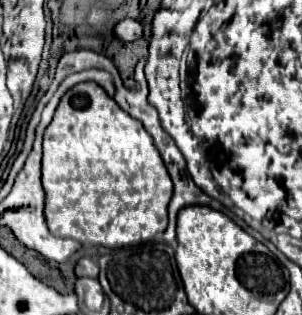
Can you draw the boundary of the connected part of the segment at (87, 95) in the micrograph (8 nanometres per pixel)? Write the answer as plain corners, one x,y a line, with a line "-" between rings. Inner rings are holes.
81,82
63,94
63,98
55,110
53,120
45,130
45,138
43,138
43,190
45,190
45,220
47,220
49,230
55,236
73,238
81,244
92,244
105,248
123,248
149,242
149,240
153,240
155,234
159,234
167,228
167,204
169,204
169,198
173,192
173,182
169,178
169,172
165,170
165,164
163,164
159,150
153,144
153,138
145,132
141,122
131,118
127,112
123,112
117,106
117,102
113,98
109,98
107,92
97,82

